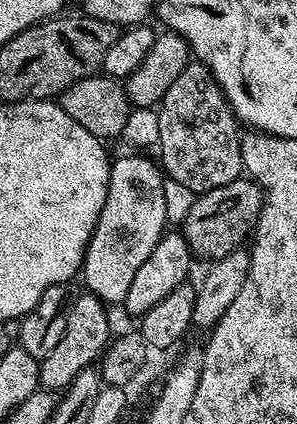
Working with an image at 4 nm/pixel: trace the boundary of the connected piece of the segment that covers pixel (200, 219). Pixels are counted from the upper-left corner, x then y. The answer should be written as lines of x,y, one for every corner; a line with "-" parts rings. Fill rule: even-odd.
239,178
221,188
197,195
180,226
193,255
197,259
213,262
238,248
255,227
263,202
263,191
249,178

